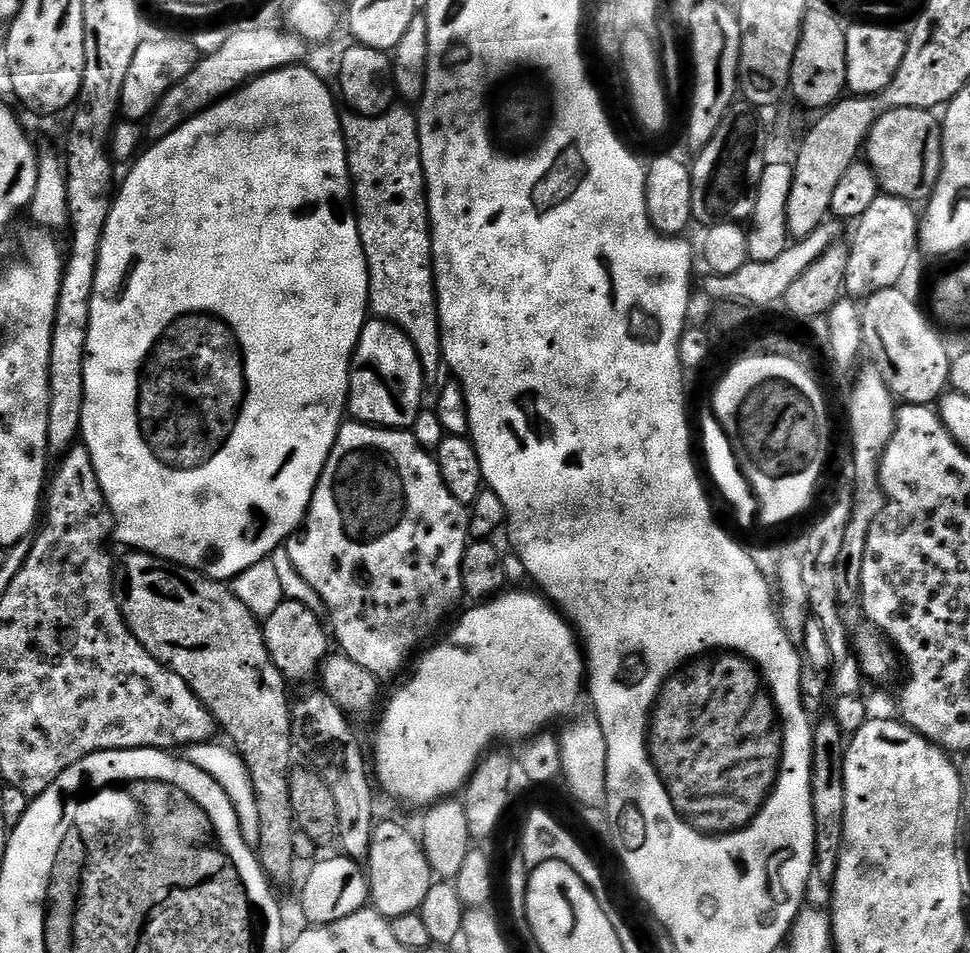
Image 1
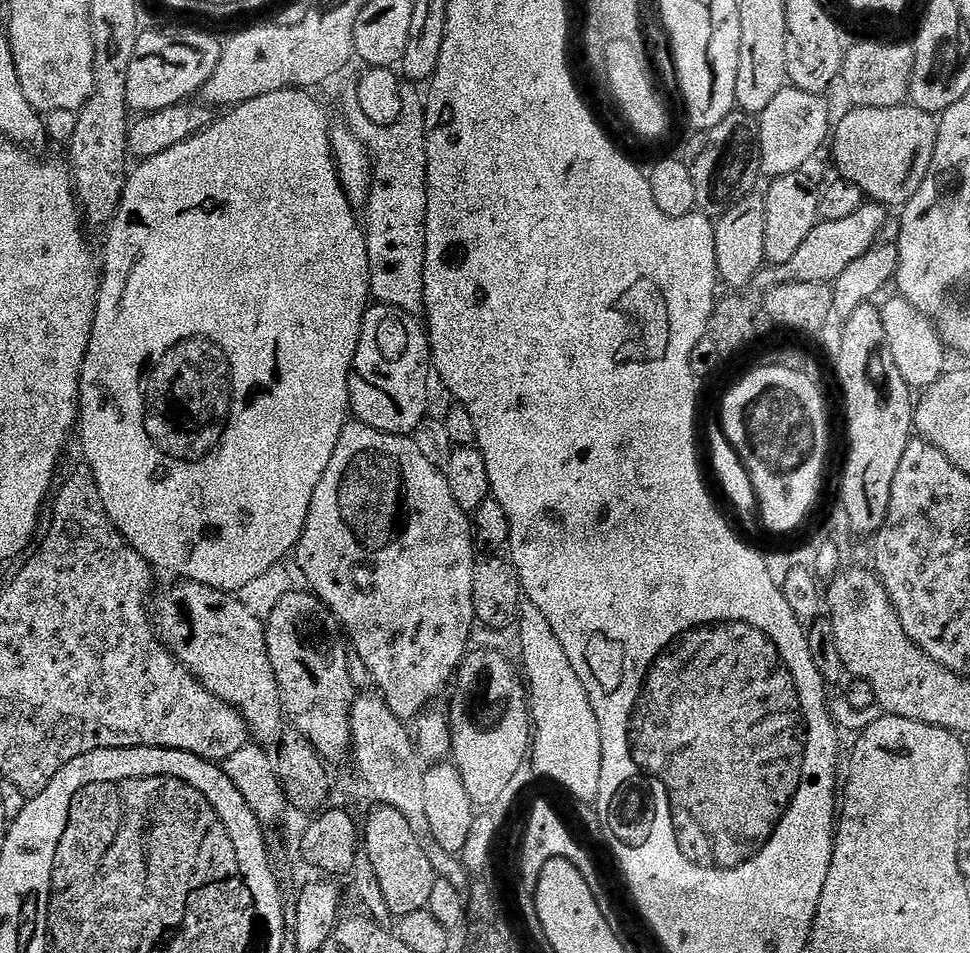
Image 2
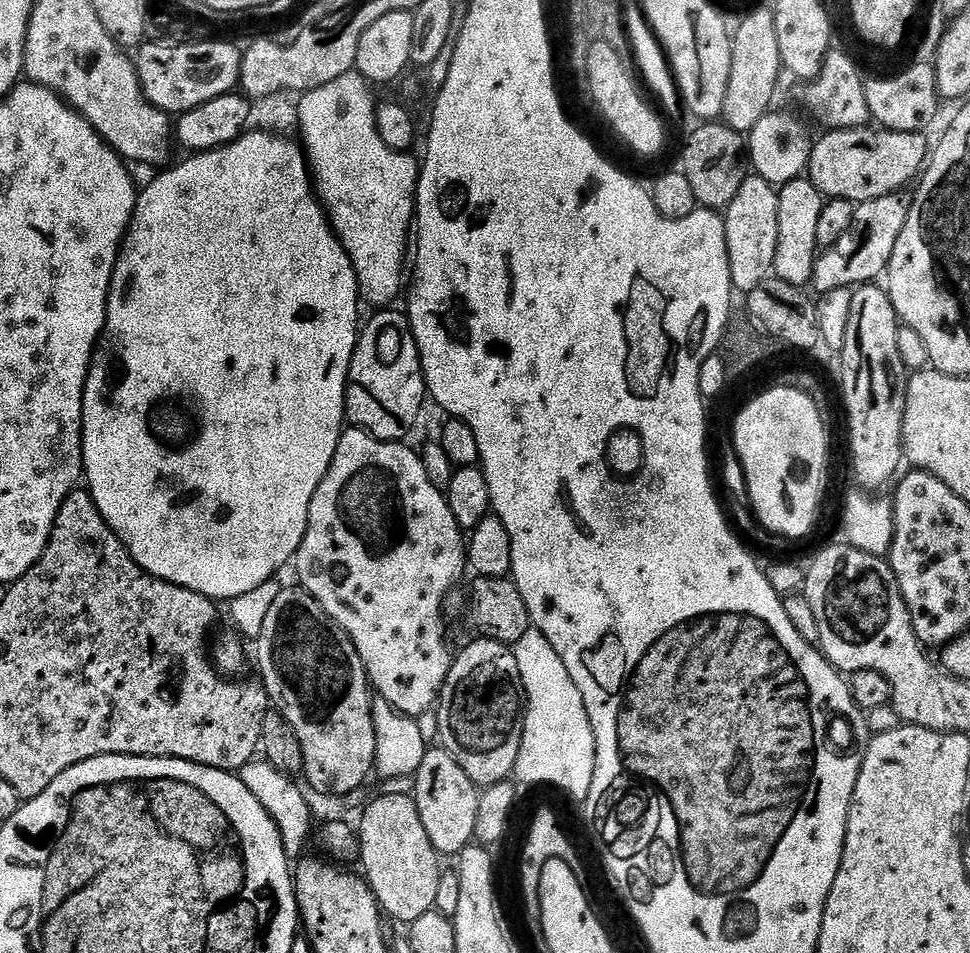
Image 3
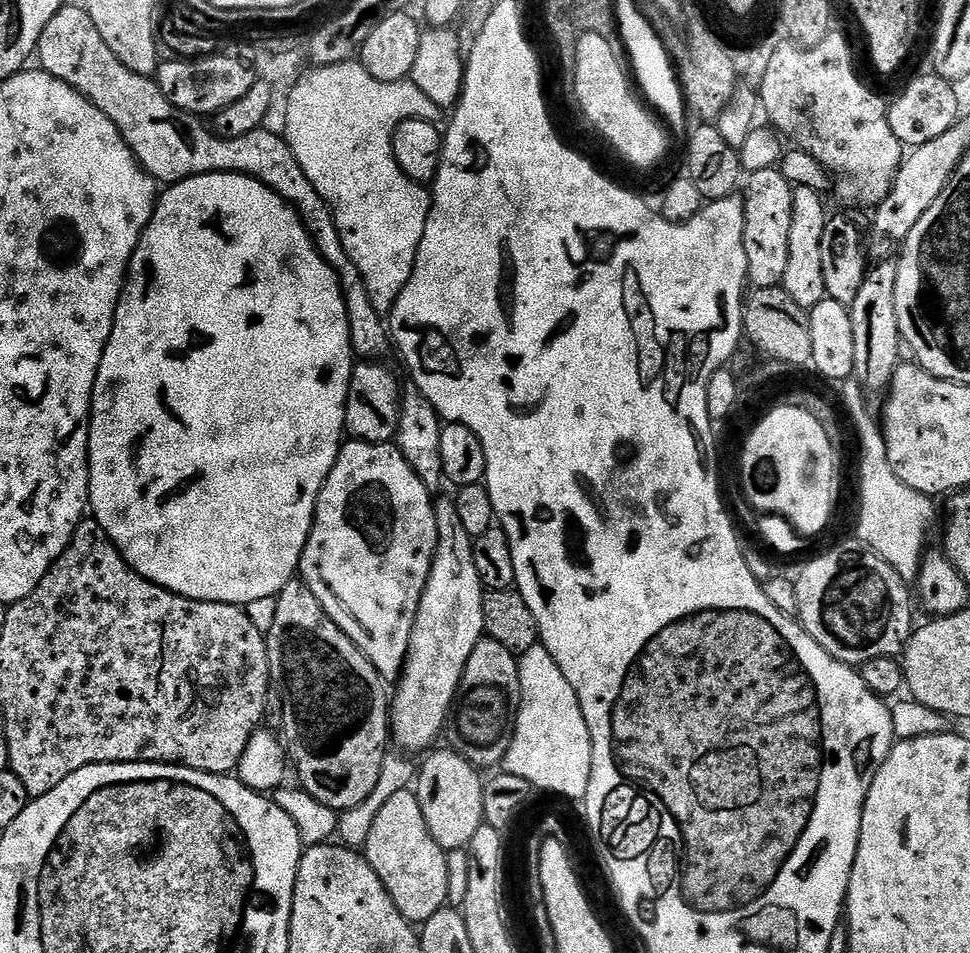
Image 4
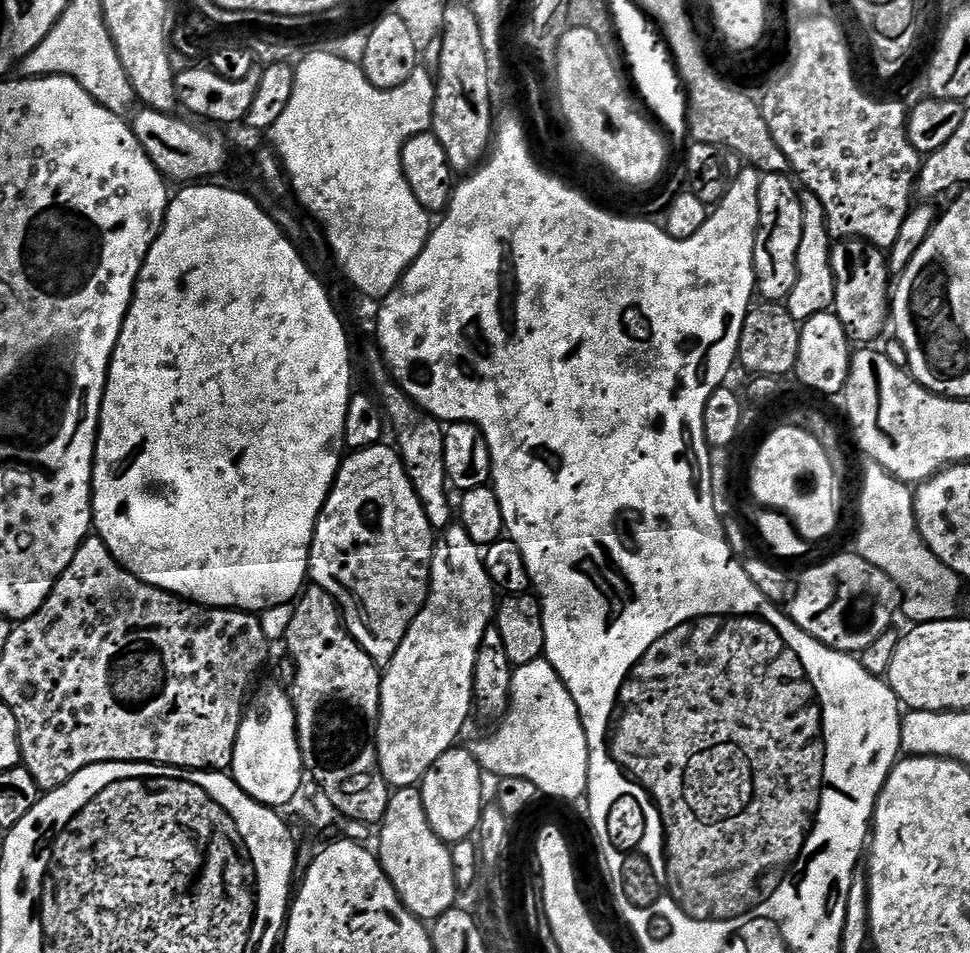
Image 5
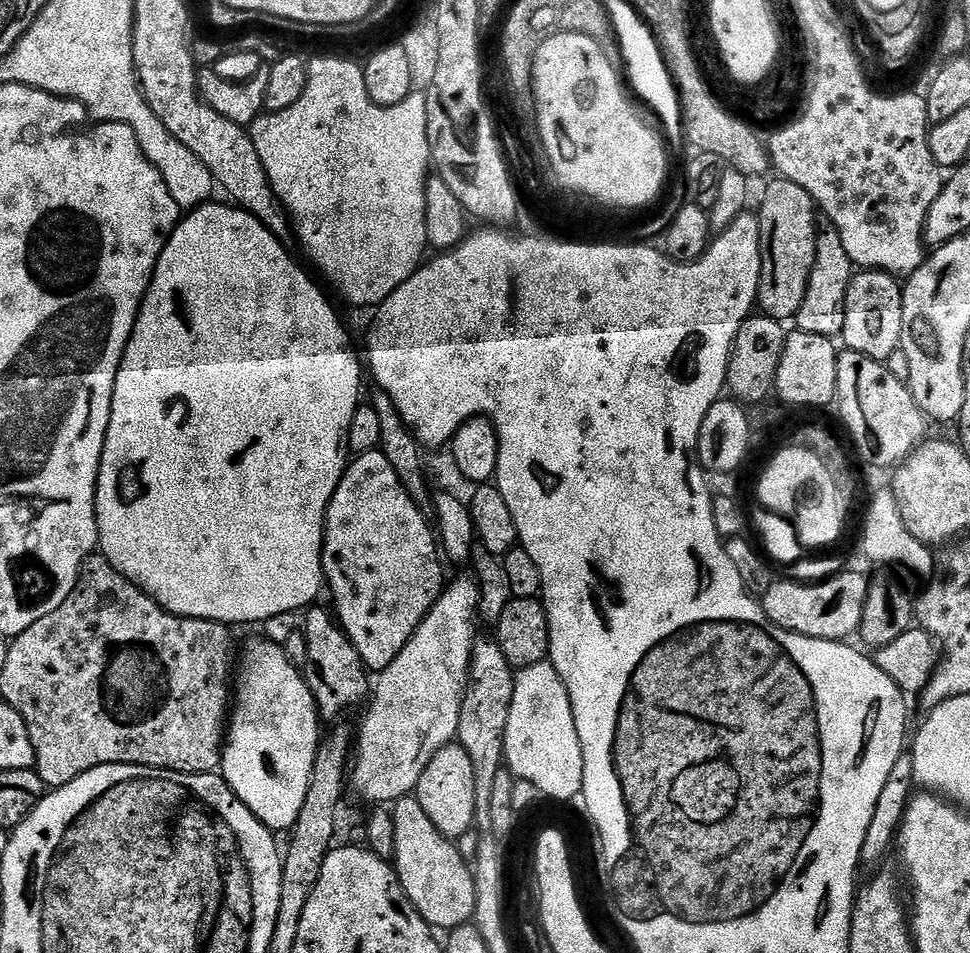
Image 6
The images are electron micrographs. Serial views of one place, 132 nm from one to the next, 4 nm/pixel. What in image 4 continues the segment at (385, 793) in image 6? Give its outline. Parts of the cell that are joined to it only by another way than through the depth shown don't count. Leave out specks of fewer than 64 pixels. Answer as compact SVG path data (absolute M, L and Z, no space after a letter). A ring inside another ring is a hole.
M451 495L435 501L436 521L438 522L438 546L436 557L430 570L430 578L426 582L426 590L422 594L422 602L418 606L418 614L414 622L414 630L410 634L410 646L404 659L404 670L394 688L390 700L390 736L397 749L405 753L423 753L431 749L436 739L441 739L450 720L452 705L456 702L456 691L462 682L462 674L466 670L466 662L470 662L470 654L474 654L474 646L485 639L484 630L484 598L486 589L482 578L478 578L478 566L474 566L473 537L462 530L462 521L458 514L458 506Z

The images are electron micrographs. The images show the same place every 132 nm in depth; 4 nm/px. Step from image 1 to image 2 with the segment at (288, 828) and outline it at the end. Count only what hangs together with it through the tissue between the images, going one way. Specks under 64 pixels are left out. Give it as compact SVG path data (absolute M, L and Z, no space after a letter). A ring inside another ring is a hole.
M192 580L172 583L176 584L162 589L160 593L157 591L156 601L150 604L150 619L156 630L156 639L206 691L240 712L257 745L268 750L275 749L280 743L281 732L285 731L286 717L278 678L268 657L265 621L254 618L254 614L250 614L250 610L246 610L246 606L242 606L239 598L231 592L220 592L217 588L195 584Z

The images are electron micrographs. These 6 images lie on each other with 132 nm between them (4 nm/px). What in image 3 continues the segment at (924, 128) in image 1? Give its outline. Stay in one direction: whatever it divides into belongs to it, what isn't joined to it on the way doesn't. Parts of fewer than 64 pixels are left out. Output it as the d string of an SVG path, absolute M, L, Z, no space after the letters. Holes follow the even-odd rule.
M865 126L838 128L825 131L823 134L825 136L821 140L817 139L813 143L806 176L828 200L851 200L853 204L858 205L862 202L870 202L874 198L886 198L903 193L905 191L903 188L908 183L911 185L923 173L930 155L930 143L928 144L923 131L895 132L879 126Z

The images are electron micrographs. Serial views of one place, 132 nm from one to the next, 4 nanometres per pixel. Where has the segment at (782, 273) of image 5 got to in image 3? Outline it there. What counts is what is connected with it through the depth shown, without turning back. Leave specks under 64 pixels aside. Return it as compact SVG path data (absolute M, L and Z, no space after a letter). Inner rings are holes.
M750 174L742 182L738 194L734 194L734 202L730 202L723 213L730 278L737 293L753 292L773 275L774 254L778 254L779 201L780 194L773 181L766 176Z

